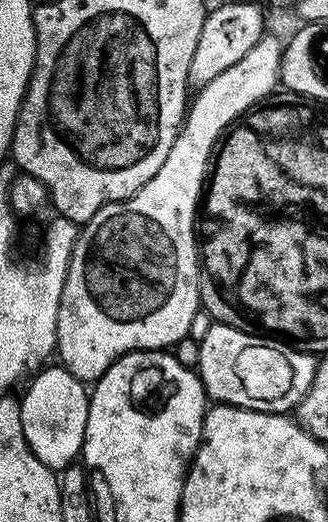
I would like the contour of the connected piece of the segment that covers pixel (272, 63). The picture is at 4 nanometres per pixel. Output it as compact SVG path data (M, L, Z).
M265 35L259 40L257 47L253 47L253 51L249 51L249 55L245 55L245 59L241 59L241 63L233 63L233 67L229 67L229 71L221 71L221 75L217 75L217 79L213 79L208 85L202 86L196 92L199 94L196 97L194 94L193 100L190 102L183 127L179 131L179 137L173 143L161 171L157 171L157 175L153 175L153 179L149 179L149 183L142 185L131 197L126 197L123 201L110 201L109 204L101 206L93 215L93 219L89 219L80 228L79 237L75 240L73 247L73 255L69 259L69 267L65 275L65 287L61 291L61 303L57 315L57 335L55 336L58 360L63 368L69 370L79 381L94 383L98 381L101 375L105 375L105 371L118 357L124 357L126 353L136 351L167 351L172 348L170 345L177 344L182 337L186 338L190 334L193 315L201 308L199 299L201 253L197 248L197 210L201 205L201 194L205 189L205 178L211 155L215 152L215 144L219 141L220 135L232 121L238 121L248 109L252 109L254 105L260 104L276 92L277 86L275 84L280 84L281 81L279 64L283 61L283 47L284 42L282 40L278 41L271 35Z

